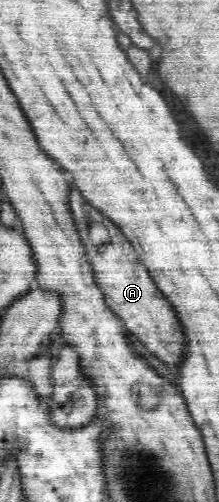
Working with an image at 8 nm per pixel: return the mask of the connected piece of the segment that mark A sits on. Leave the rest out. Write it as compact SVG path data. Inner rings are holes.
M77 188L71 190L68 210L71 211L74 225L92 266L96 285L106 305L124 322L125 330L143 343L145 349L152 352L159 361L179 371L178 366L183 361L181 358L185 358L187 346L180 320L169 298L158 289L147 267L139 262L134 246L127 242L127 238L123 238L119 228L109 218L103 218L103 214L99 214L99 210L95 210L81 196Z

